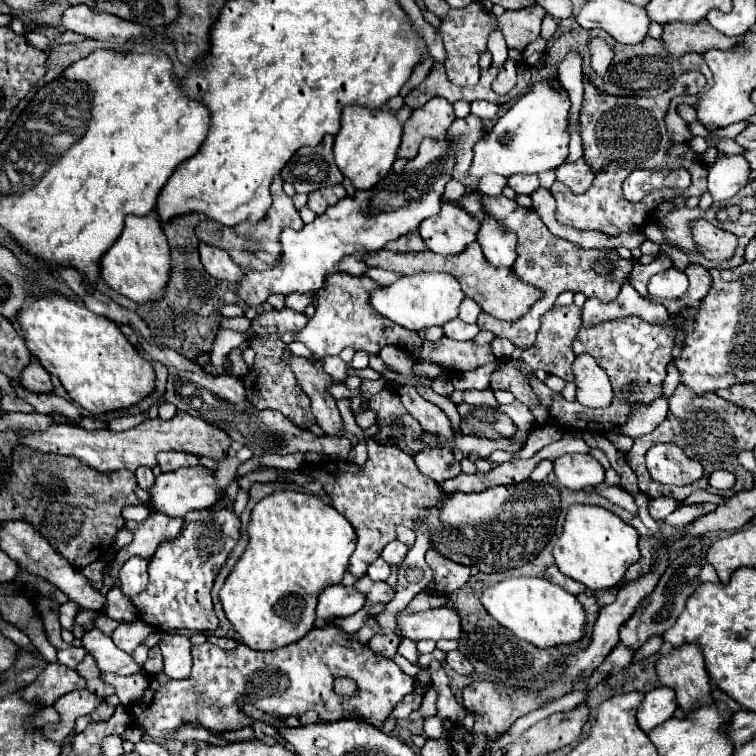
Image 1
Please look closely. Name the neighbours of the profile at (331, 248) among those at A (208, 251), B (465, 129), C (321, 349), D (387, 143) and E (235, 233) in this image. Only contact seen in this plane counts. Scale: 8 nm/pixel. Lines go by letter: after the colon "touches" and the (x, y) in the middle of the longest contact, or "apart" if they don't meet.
A: touches (239, 278)
B: touches (451, 155)
C: touches (323, 282)
D: touches (376, 183)
E: touches (280, 248)

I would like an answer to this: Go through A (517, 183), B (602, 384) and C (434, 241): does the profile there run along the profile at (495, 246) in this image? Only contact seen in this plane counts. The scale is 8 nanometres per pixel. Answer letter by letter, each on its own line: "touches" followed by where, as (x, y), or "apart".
A: apart
B: apart
C: touches (478, 231)

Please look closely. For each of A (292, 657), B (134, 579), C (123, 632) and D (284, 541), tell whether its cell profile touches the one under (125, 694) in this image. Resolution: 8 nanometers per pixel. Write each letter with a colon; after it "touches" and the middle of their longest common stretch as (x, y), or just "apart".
A: touches (142, 693)
B: apart
C: apart
D: apart

